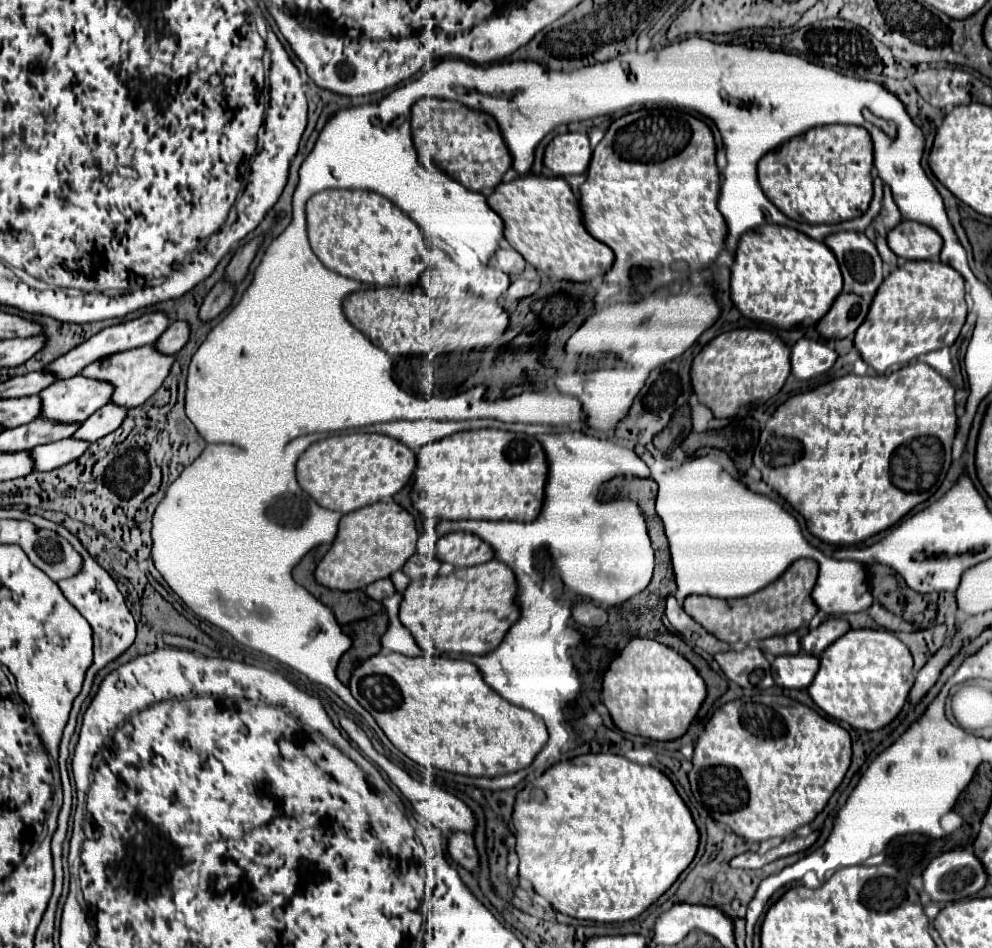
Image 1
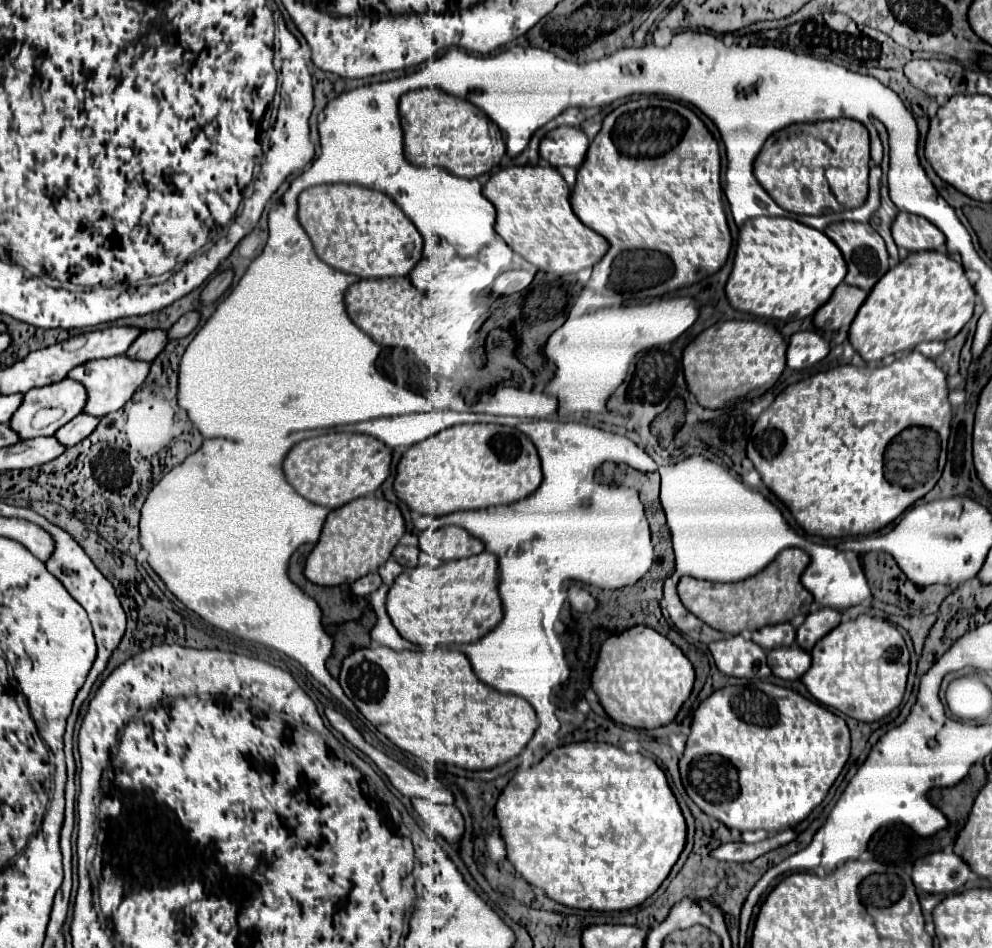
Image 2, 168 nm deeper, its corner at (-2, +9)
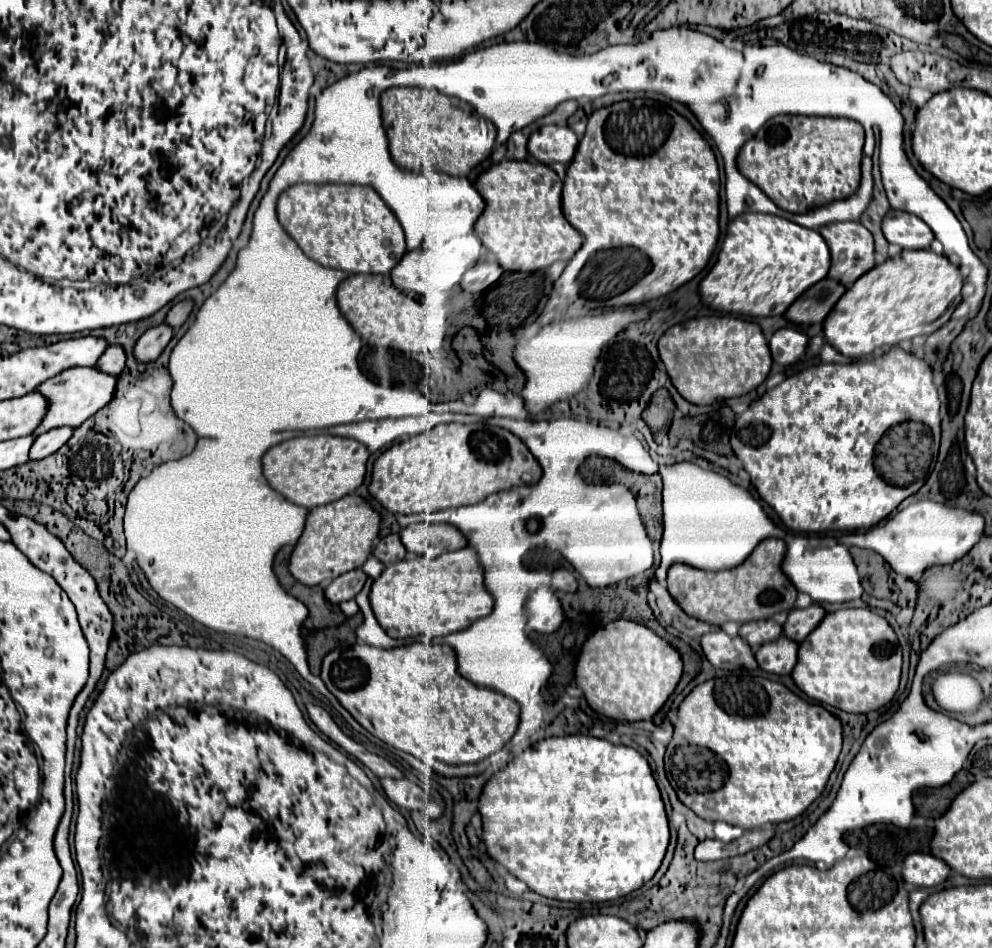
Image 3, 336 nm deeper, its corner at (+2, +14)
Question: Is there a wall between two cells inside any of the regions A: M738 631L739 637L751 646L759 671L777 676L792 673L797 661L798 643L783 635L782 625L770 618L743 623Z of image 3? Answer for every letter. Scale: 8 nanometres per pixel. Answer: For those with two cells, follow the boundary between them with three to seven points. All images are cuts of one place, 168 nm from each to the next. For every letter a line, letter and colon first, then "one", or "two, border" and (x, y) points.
A: two, border (782, 636), (775, 640), (764, 642), (755, 652)

